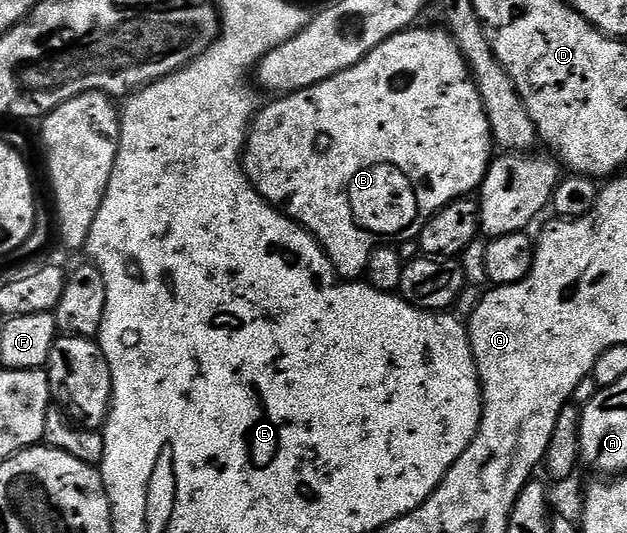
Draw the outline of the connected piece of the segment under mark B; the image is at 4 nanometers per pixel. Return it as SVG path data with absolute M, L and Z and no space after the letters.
M412 27L402 29L394 33L381 47L373 47L361 63L333 75L333 79L325 79L305 91L297 91L280 96L272 105L264 104L255 114L255 120L251 123L251 132L247 134L247 147L243 150L243 170L247 172L247 178L251 186L275 206L279 212L290 217L291 220L303 226L331 260L336 274L343 279L359 279L366 274L367 264L373 255L373 251L380 245L399 243L395 241L414 242L425 223L439 210L450 205L451 202L474 194L483 183L483 177L493 160L493 142L491 140L491 128L489 119L485 115L485 107L481 103L481 95L475 90L475 80L467 70L467 61L461 55L457 43L451 38L446 28L419 29Z

